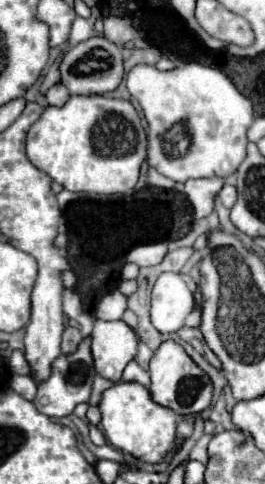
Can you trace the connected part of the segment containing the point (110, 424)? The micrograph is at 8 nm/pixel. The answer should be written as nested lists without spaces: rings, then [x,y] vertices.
[[[118,382],[116,386],[104,392],[100,402],[100,412],[102,412],[104,434],[114,448],[150,464],[164,462],[166,454],[174,450],[176,414],[152,402],[150,392],[144,386],[136,382]]]

